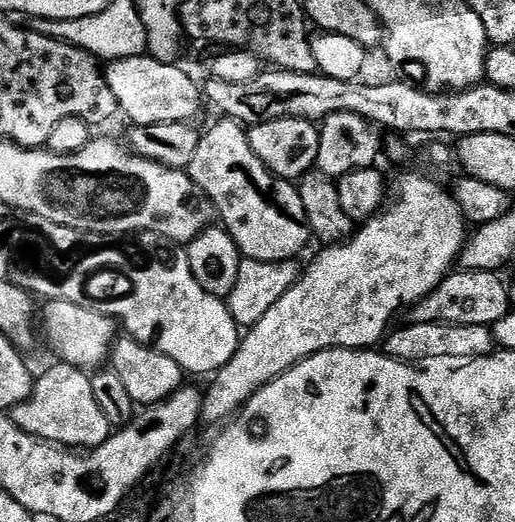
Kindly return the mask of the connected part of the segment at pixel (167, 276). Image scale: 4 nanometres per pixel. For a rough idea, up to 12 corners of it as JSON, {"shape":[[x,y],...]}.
{"shape":[[185,253],[96,309],[187,375],[238,351],[229,305],[200,288]]}

